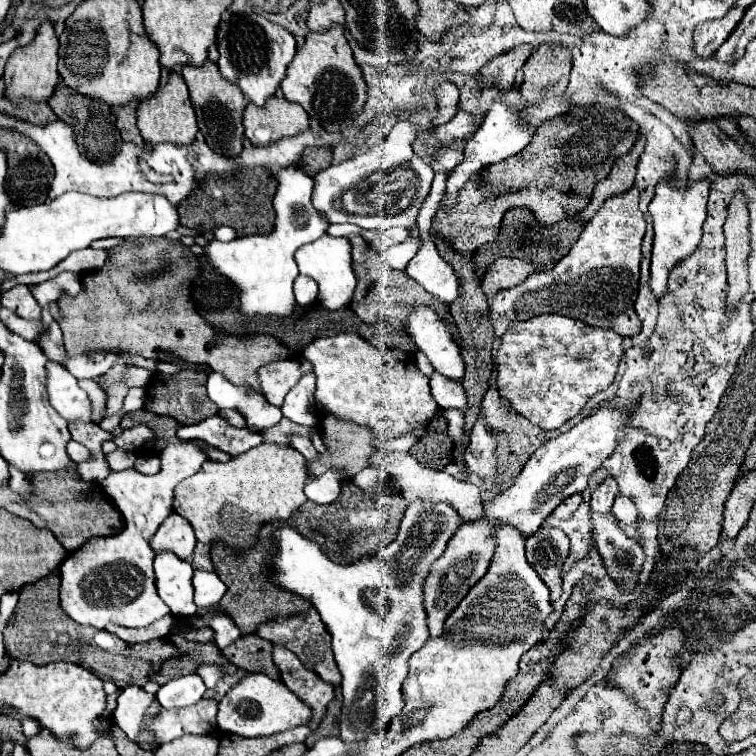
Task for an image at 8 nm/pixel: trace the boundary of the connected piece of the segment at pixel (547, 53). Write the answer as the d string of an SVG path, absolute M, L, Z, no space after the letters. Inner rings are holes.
M539 46L523 66L523 82L521 92L527 98L527 108L537 104L541 98L541 90L549 84L565 90L567 76L571 72L571 54L563 50L563 46Z

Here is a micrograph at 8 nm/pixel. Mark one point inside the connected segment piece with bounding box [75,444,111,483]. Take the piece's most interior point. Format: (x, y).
(96, 469)

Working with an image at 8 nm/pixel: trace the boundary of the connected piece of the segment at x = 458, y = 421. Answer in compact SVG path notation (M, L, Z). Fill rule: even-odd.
M441 408L441 416L447 420L449 424L449 434L451 438L455 440L455 444L461 442L461 436L463 436L463 414L461 410L455 410L455 408Z

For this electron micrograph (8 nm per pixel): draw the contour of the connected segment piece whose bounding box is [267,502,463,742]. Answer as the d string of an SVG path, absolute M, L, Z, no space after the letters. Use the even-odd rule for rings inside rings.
M413 502L405 512L397 538L389 546L385 546L379 556L365 558L353 564L331 562L316 542L301 536L291 524L283 524L273 530L271 558L267 560L269 582L311 602L311 606L317 608L323 624L327 626L327 632L331 634L331 648L337 668L343 676L343 708L339 718L339 738L343 738L343 742L367 740L369 736L387 730L391 718L397 716L405 706L401 684L407 678L407 662L429 640L425 622L427 614L423 608L423 582L431 562L435 562L443 554L449 538L455 534L459 524L463 522L449 504Z

